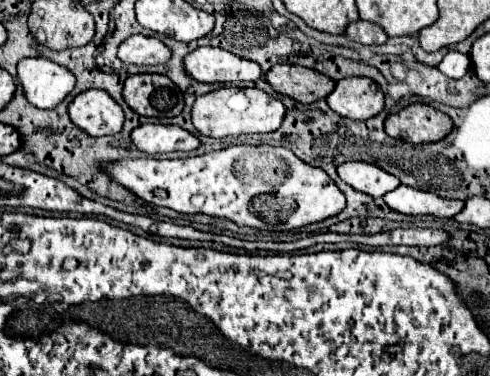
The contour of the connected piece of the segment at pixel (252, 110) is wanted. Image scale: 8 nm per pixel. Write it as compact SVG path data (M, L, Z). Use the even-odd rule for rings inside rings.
M222 87L196 97L190 117L200 135L206 135L206 137L234 135L236 137L242 133L272 133L280 127L284 113L286 113L286 107L258 87Z

